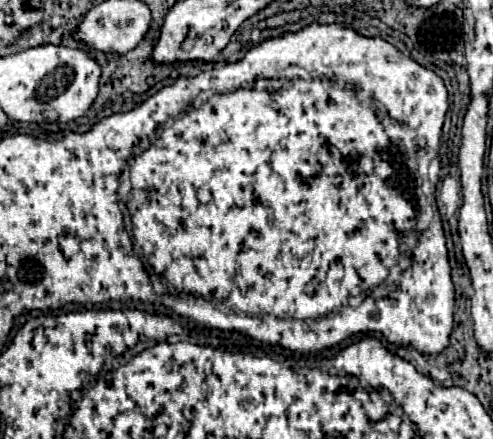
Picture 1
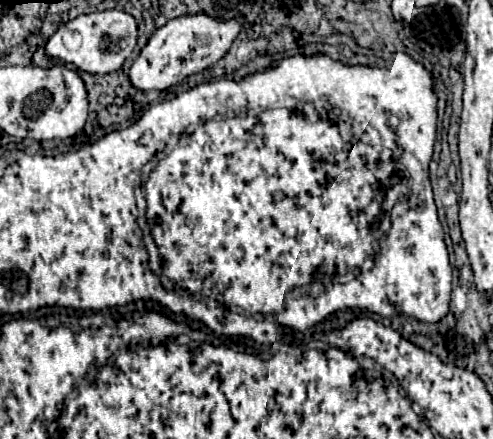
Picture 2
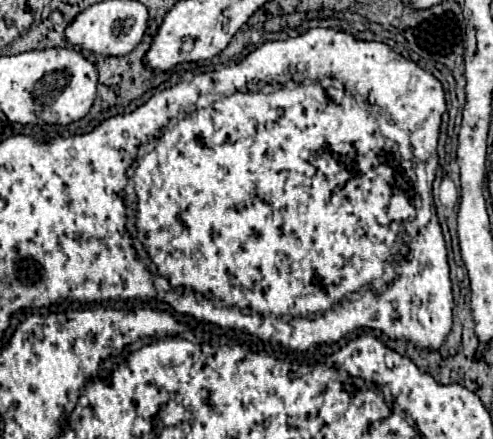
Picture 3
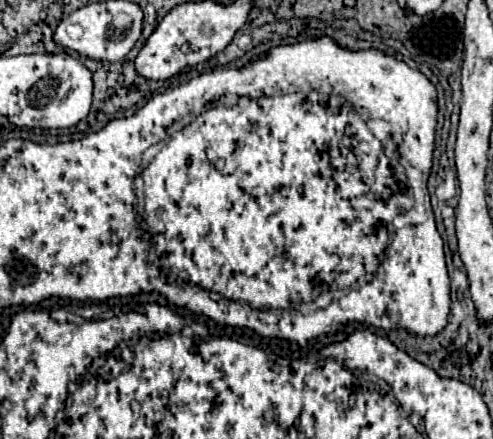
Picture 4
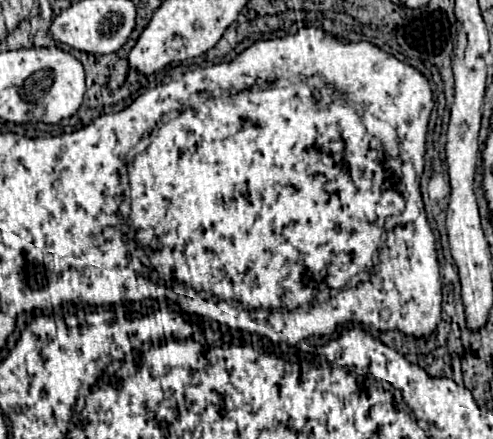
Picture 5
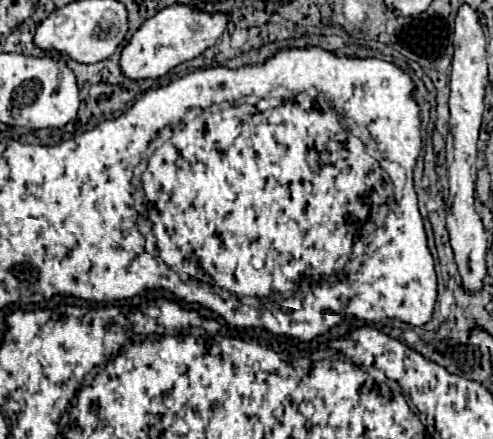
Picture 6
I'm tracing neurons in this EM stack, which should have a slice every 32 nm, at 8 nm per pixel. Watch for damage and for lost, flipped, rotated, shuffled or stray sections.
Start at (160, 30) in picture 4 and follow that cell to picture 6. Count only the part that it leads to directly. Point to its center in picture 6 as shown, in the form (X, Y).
(176, 35)

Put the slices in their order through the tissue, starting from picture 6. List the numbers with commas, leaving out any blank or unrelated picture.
6, 2, 4, 5, 3, 1

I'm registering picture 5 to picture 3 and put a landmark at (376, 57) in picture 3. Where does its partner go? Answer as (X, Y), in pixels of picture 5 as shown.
(366, 53)

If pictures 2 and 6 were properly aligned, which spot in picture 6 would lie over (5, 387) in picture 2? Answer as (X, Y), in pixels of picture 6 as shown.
(18, 380)

